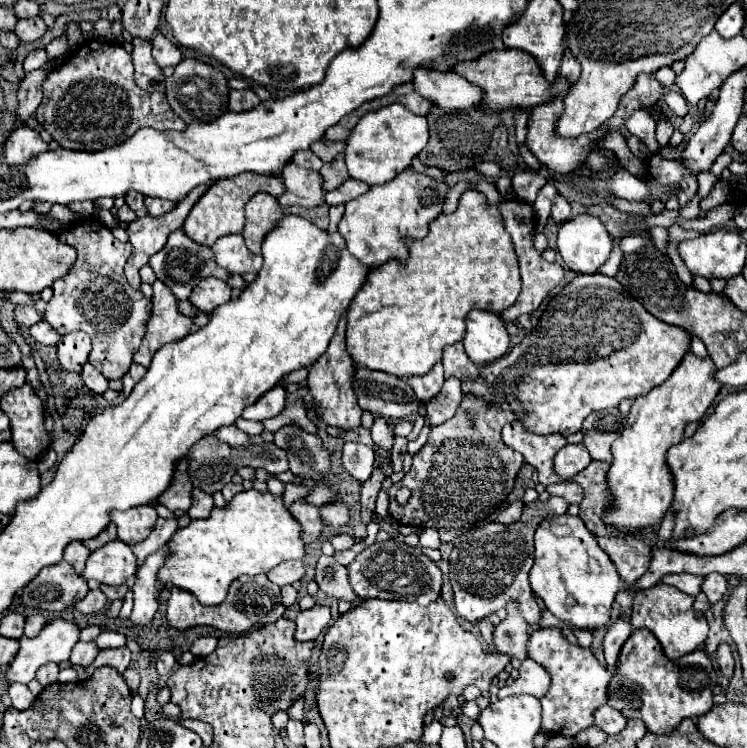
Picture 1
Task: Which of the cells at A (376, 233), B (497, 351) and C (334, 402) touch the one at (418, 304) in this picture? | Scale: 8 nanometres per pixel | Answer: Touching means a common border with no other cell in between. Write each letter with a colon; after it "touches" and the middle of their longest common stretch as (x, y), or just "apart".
A: touches (408, 247)
B: touches (479, 309)
C: touches (345, 344)

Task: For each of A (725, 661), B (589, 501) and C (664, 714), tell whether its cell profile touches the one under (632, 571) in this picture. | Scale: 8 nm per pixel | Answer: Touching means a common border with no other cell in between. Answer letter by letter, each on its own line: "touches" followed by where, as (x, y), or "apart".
A: apart
B: touches (615, 537)
C: apart

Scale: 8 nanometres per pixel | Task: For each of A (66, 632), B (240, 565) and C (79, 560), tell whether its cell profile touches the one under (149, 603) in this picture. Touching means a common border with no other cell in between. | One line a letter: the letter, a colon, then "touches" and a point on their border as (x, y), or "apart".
A: apart
B: touches (163, 566)
C: apart

